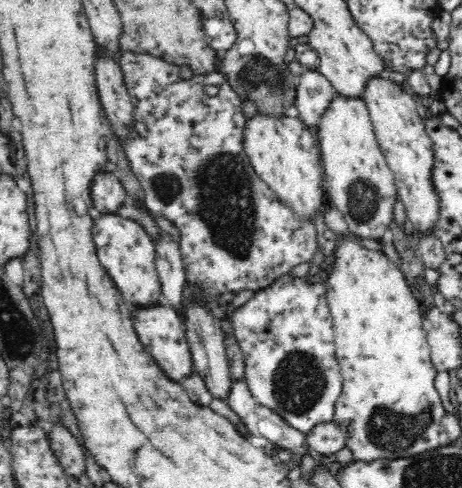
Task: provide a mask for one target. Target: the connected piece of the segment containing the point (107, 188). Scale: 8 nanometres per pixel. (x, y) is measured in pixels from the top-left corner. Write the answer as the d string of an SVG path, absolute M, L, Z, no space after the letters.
M100 171L92 182L90 196L101 214L116 213L126 200L126 190L112 172Z

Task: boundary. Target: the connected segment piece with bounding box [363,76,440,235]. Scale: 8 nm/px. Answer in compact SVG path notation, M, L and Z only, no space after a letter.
M381 76L367 83L363 100L367 104L378 144L393 172L406 216L420 235L430 234L433 232L434 222L438 220L440 201L431 182L434 153L430 133L424 125L426 119L418 114L416 100L406 85L398 86Z

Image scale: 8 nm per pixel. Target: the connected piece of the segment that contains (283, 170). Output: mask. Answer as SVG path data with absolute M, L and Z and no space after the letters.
M294 112L286 117L258 113L248 119L244 126L243 150L256 174L299 218L314 218L318 208L327 202L316 131L302 123Z

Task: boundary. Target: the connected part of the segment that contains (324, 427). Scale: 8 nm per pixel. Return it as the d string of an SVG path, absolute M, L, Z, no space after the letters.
M334 422L316 424L306 434L307 444L314 448L318 454L326 455L333 459L336 452L347 446L347 436L343 429Z

